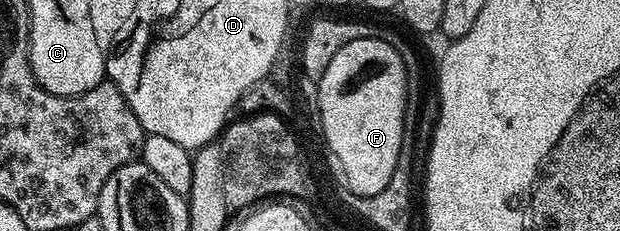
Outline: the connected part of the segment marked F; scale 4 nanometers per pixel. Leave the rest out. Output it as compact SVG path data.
M378 36L358 38L349 44L345 44L345 48L341 48L341 52L337 52L337 56L333 56L333 60L329 60L329 68L325 68L323 75L318 78L317 86L319 86L317 99L320 124L323 126L323 138L333 156L337 156L337 159L341 162L346 186L359 197L377 196L377 192L381 192L381 188L385 188L385 184L389 184L390 178L393 177L393 168L397 168L397 156L401 153L402 117L405 116L406 104L406 68L405 64L402 63L401 56L384 39Z

